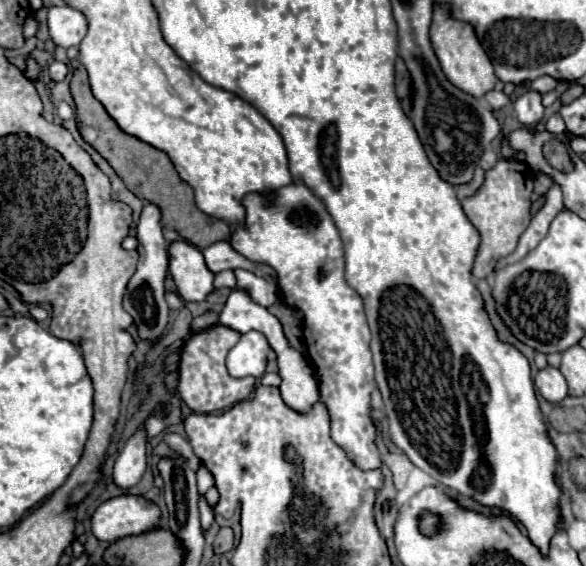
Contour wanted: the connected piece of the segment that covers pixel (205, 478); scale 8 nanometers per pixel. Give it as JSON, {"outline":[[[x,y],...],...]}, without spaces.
{"outline":[[[199,467],[199,471],[197,471],[197,485],[199,485],[201,493],[205,493],[209,487],[215,485],[213,475],[207,471],[207,467]]]}

